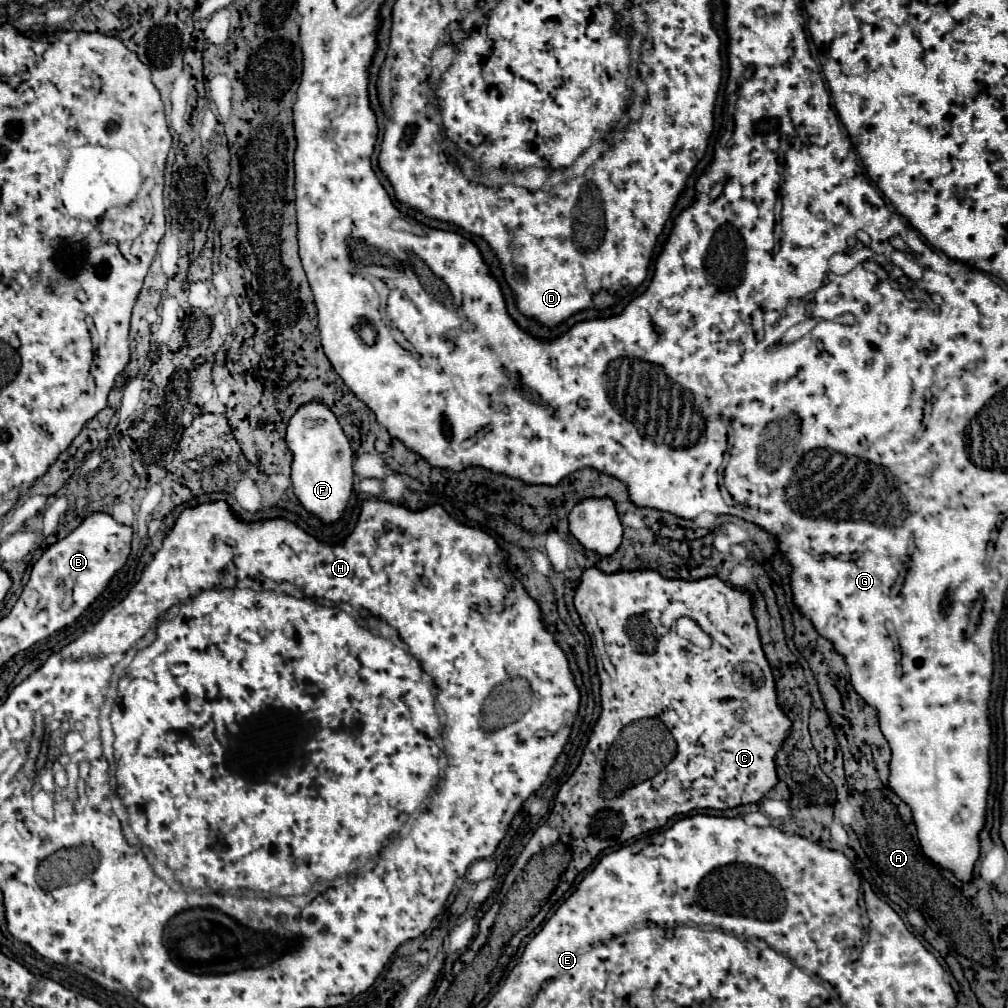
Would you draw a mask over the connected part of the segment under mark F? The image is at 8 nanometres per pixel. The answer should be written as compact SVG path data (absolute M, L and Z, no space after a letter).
M308 402L300 406L300 410L296 410L296 414L290 418L288 428L286 428L286 444L288 444L288 450L292 452L294 494L298 496L302 506L308 512L314 512L316 516L320 516L324 522L338 520L348 504L348 498L352 492L352 474L354 474L352 450L350 450L350 444L342 426L338 424L338 418L332 414L332 410L328 410L328 406L324 406L324 402Z

